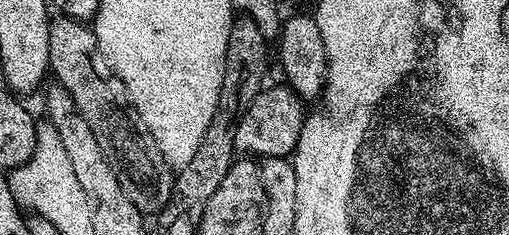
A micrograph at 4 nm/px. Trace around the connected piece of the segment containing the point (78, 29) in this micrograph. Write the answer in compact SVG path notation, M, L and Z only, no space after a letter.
M58 19L50 23L48 66L51 75L66 89L70 98L74 98L74 106L82 118L86 118L86 126L94 130L94 138L98 138L98 146L106 162L110 162L110 170L114 170L114 178L118 178L118 186L122 186L126 198L130 198L130 202L134 202L134 206L138 206L142 213L159 214L172 197L174 170L166 162L162 150L158 150L154 138L144 129L144 123L133 108L132 101L118 90L107 75L104 77L96 73L95 31L79 20Z

